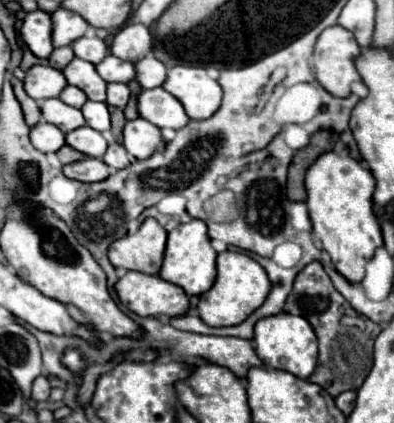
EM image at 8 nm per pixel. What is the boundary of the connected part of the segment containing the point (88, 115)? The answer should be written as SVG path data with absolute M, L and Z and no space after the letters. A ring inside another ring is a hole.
M87 101L83 107L83 117L89 127L97 131L109 131L111 129L111 115L107 109L107 103L97 103L97 101Z

